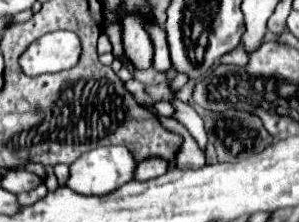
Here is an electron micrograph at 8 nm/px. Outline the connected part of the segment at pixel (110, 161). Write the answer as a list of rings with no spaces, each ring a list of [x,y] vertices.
[[[97,147],[71,165],[67,187],[81,195],[107,195],[131,181],[135,167],[127,147]]]

